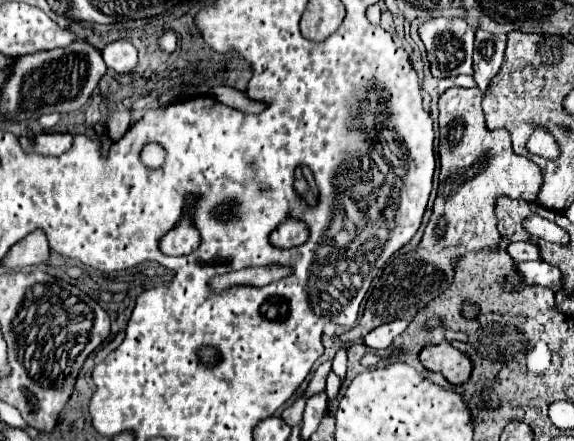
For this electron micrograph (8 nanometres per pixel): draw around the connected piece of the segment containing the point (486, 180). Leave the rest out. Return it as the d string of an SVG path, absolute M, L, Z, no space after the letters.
M453 86L439 98L441 176L439 176L437 198L433 204L433 214L429 218L429 224L423 232L419 246L413 252L391 258L389 268L385 264L381 276L377 276L371 282L363 316L357 326L353 326L351 330L341 334L343 342L359 342L365 334L369 334L373 328L377 328L385 322L393 322L399 318L413 320L417 310L425 308L433 298L441 296L449 288L449 282L453 282L453 276L455 276L453 260L457 260L457 256L465 256L465 252L479 252L481 249L497 250L500 234L493 206L495 206L495 198L499 194L509 196L509 198L537 202L537 192L541 190L541 168L535 162L531 162L529 158L517 156L513 152L509 132L505 132L505 128L497 128L497 130L487 128L485 116L481 110L481 100L483 100L483 94L479 92L477 86L473 86L473 88Z

